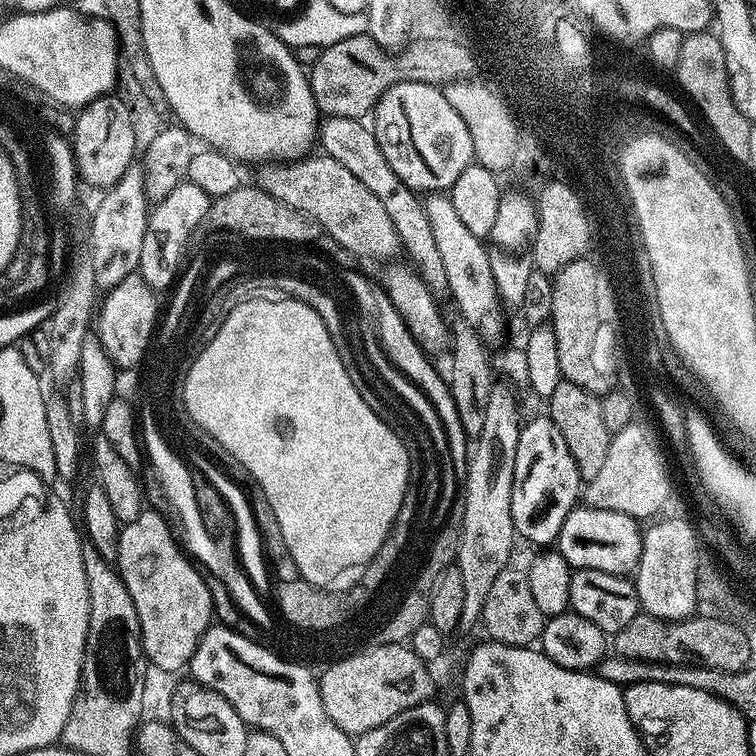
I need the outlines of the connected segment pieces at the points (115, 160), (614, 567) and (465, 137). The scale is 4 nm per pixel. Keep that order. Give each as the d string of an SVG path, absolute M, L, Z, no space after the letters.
M116 94L99 96L94 102L87 104L85 108L75 113L76 125L70 131L73 157L76 159L76 173L79 179L89 184L92 188L107 190L113 188L118 178L133 165L132 155L136 152L136 128L132 125L132 112L116 97Z
M577 506L562 522L558 551L572 570L606 570L606 574L628 576L635 573L642 554L642 528L638 520L614 510Z
M410 81L389 86L370 113L370 127L376 134L376 141L386 156L386 162L390 162L390 170L394 170L394 174L398 174L398 178L402 178L402 182L406 182L406 186L417 193L440 194L451 189L458 174L462 174L462 170L473 163L470 130L454 106L446 102L443 91L437 86Z

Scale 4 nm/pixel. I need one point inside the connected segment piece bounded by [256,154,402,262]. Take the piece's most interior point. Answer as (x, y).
(324, 191)

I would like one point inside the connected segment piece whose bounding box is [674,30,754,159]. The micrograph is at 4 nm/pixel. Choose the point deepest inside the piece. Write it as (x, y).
(700, 69)

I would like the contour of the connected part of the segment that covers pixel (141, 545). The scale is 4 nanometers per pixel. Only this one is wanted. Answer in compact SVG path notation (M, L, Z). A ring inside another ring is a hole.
M151 510L140 512L134 522L121 527L120 537L116 540L118 554L114 561L134 602L134 610L138 610L140 641L144 647L144 655L153 669L161 668L164 672L176 672L179 668L187 669L191 665L198 642L214 620L210 590L206 590L201 569L186 555L174 532L173 536L167 522L158 513Z

